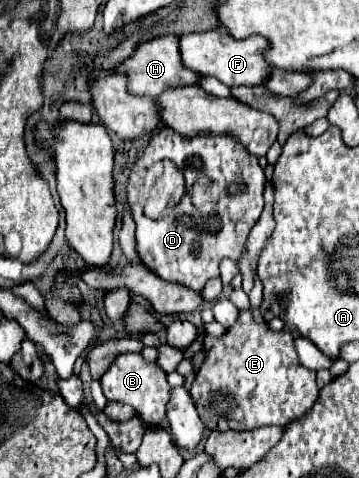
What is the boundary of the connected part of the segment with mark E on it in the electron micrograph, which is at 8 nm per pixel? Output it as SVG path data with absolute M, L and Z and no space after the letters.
M241 310L239 320L223 338L205 338L207 358L191 386L195 408L209 430L255 430L261 426L285 426L303 416L317 400L315 372L299 364L291 332L271 332L267 324L255 324L251 310Z

